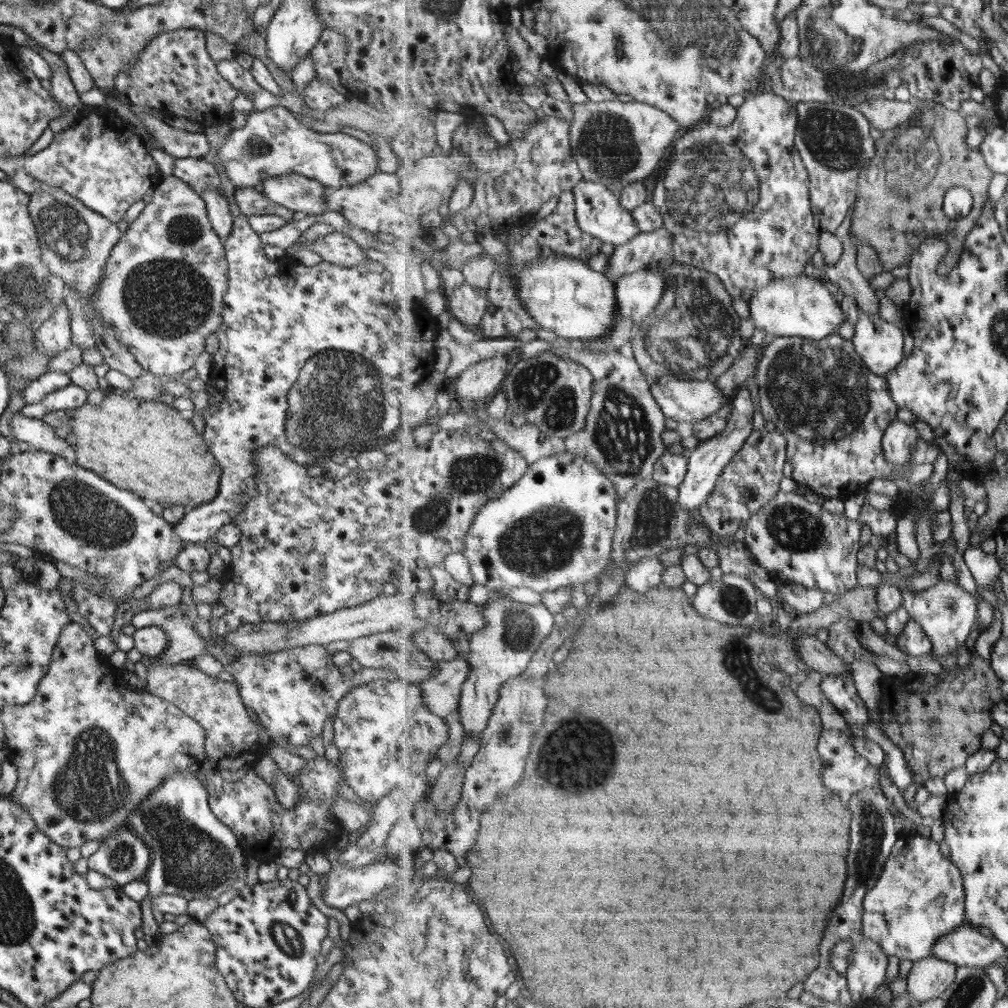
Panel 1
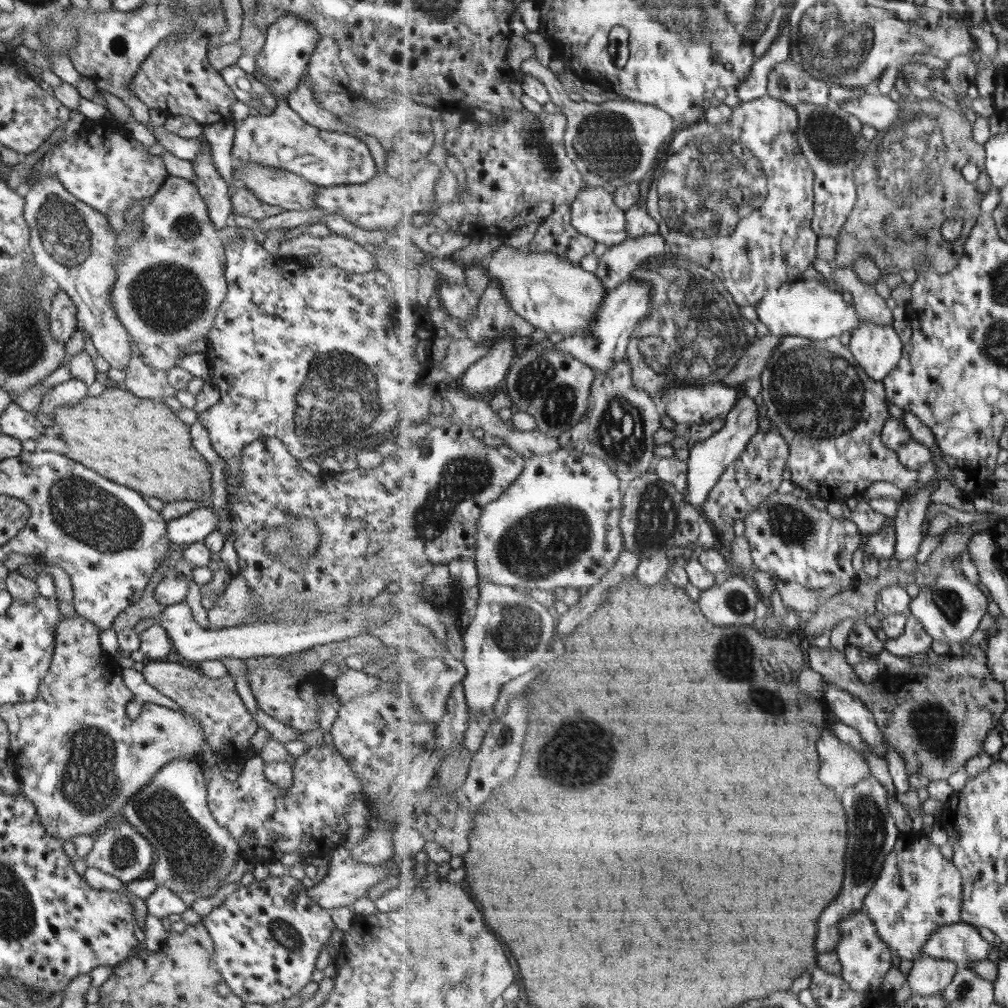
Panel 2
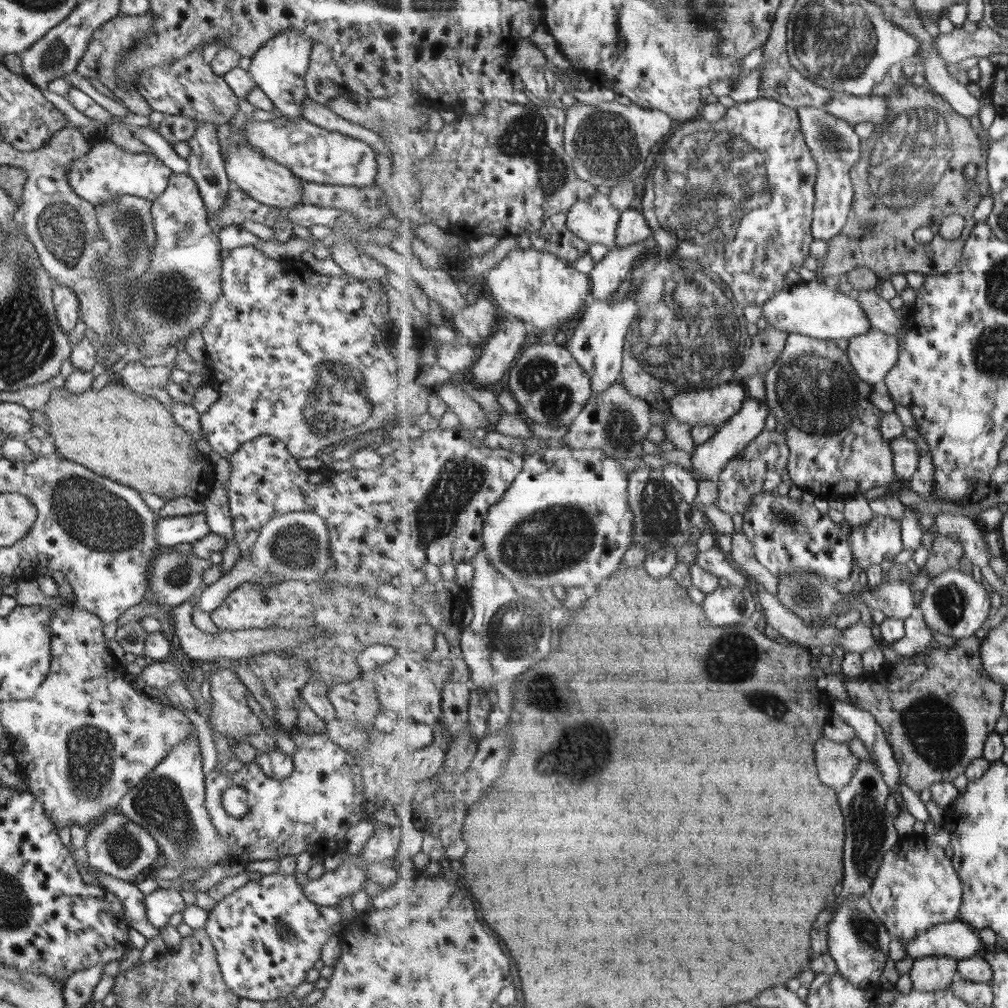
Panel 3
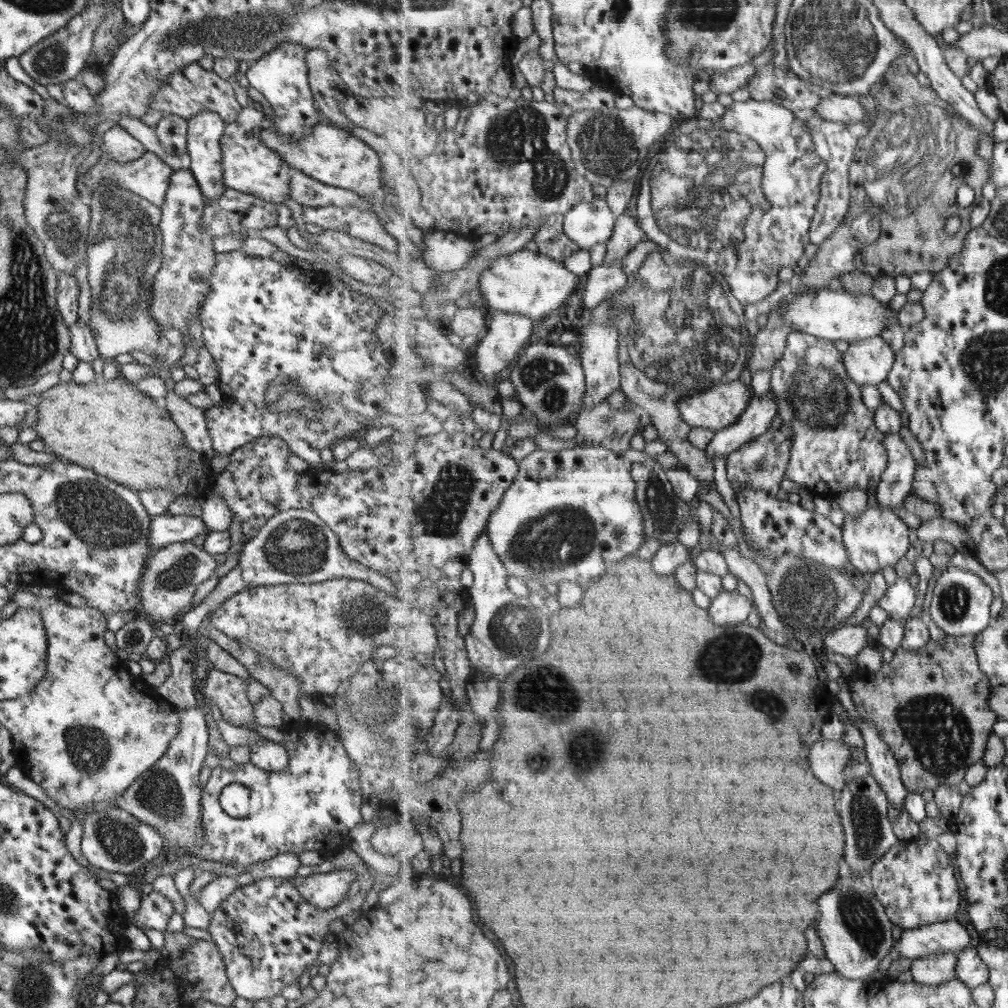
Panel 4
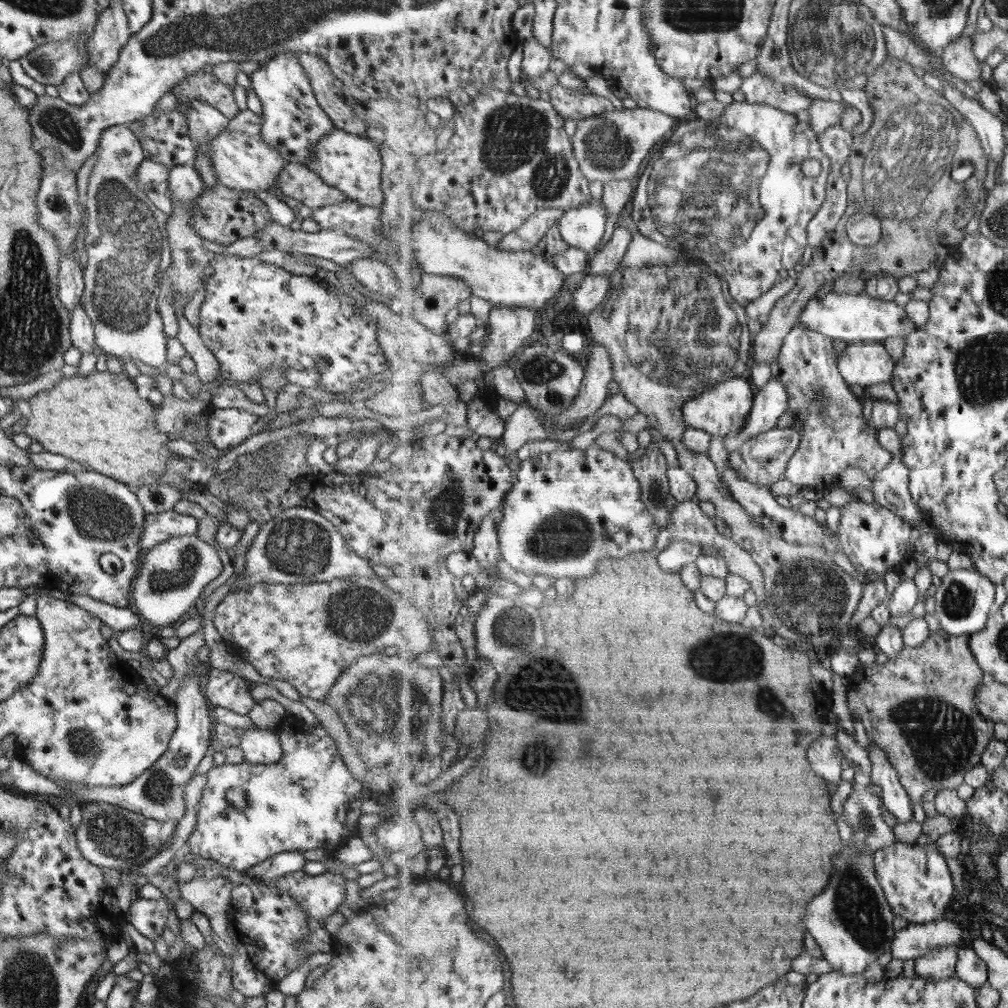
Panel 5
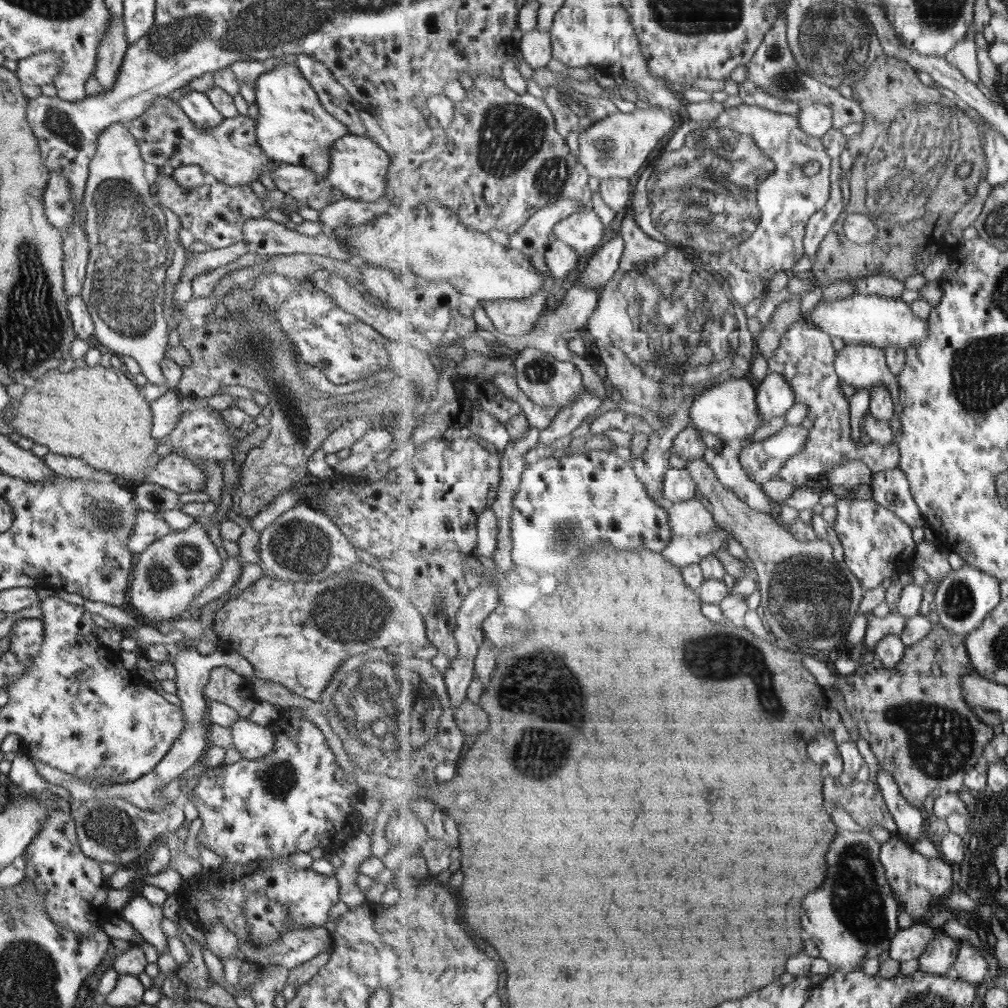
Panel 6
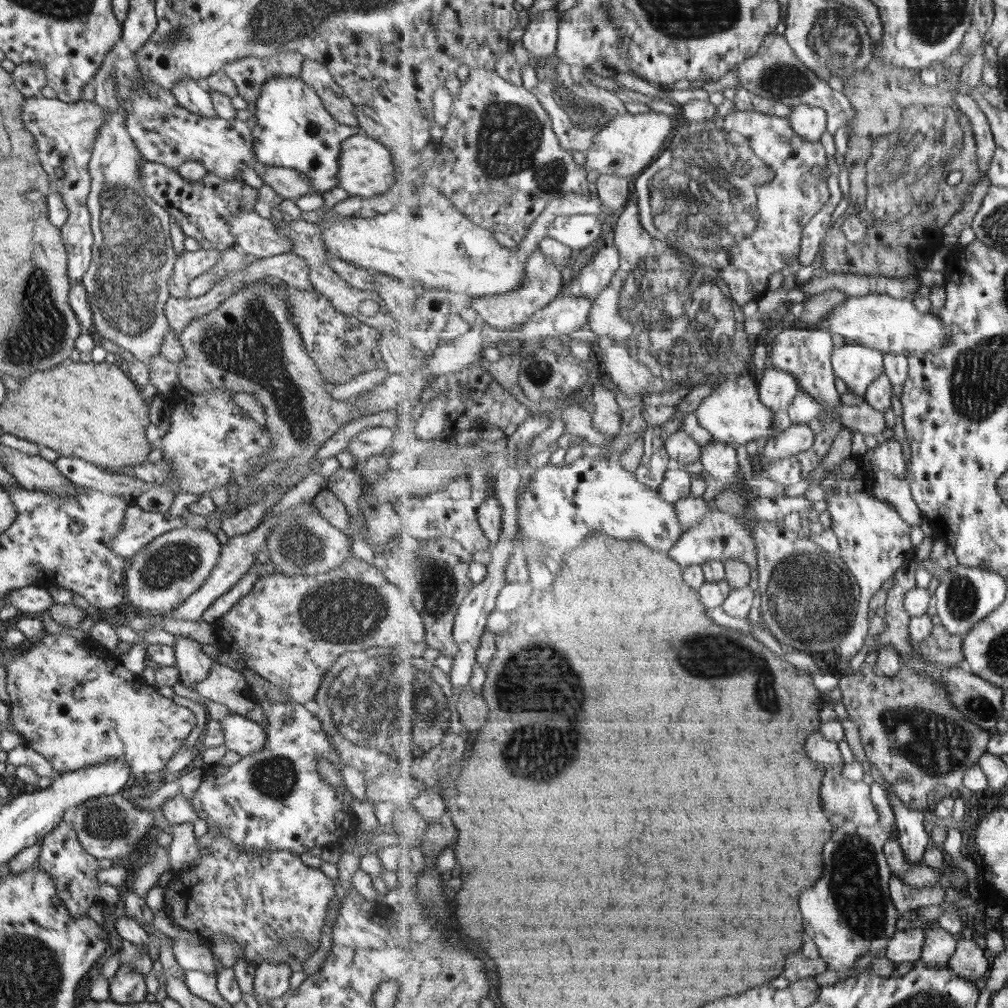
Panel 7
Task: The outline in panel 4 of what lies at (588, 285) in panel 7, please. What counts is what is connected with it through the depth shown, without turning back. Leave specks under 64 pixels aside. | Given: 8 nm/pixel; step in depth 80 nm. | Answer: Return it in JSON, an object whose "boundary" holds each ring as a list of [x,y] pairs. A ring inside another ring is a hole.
{"boundary":[[[623,214],[616,219],[613,236],[607,242],[607,251],[603,263],[625,258],[637,244],[647,238],[636,216]]]}

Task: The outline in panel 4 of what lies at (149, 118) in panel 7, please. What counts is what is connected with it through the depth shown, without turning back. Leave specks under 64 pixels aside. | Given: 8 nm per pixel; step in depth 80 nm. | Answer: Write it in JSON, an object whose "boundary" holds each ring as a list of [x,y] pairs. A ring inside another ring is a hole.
{"boundary":[[[250,105],[241,108],[235,120],[224,126],[222,136],[219,138],[223,182],[227,188],[252,195],[273,205],[281,205],[289,199],[290,167],[259,141],[263,121],[262,111]],[[163,114],[161,120],[153,126],[153,134],[161,144],[166,155],[177,155],[186,152],[186,120],[175,114]]]}

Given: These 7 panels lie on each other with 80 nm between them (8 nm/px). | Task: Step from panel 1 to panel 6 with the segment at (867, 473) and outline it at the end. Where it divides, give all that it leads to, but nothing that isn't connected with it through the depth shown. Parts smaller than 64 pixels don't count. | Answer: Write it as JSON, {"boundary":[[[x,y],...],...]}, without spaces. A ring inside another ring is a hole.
{"boundary":[[[802,319],[792,325],[782,336],[781,347],[777,349],[775,356],[768,359],[770,372],[782,374],[796,392],[796,402],[804,402],[808,406],[808,418],[811,418],[812,422],[806,447],[799,454],[787,460],[779,474],[779,478],[791,482],[797,488],[800,488],[802,484],[809,482],[809,480],[816,482],[817,478],[827,477],[827,474],[838,464],[843,464],[848,460],[861,460],[874,473],[895,470],[900,466],[902,456],[898,449],[873,442],[860,443],[859,445],[853,442],[853,436],[851,436],[851,402],[845,396],[845,392],[841,388],[840,376],[837,374],[837,352],[837,348],[833,348],[833,336],[821,330],[812,322]]]}

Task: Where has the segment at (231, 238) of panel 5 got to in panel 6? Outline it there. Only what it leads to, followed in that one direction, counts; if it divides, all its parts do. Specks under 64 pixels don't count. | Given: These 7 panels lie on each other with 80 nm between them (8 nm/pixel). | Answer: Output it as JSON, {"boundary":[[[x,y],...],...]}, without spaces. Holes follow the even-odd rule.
{"boundary":[[[157,169],[154,183],[149,187],[152,197],[159,206],[171,210],[178,216],[180,226],[189,231],[194,240],[200,240],[213,249],[220,249],[242,240],[241,225],[248,218],[265,217],[261,208],[259,193],[245,186],[227,186],[216,181],[213,184],[203,184],[195,190],[182,190],[169,175],[168,170]]]}

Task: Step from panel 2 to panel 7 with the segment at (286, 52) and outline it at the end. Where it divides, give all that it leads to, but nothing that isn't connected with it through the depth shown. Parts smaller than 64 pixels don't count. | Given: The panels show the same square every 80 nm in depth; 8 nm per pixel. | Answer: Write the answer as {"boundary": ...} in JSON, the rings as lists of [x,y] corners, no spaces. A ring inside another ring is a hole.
{"boundary":[[[275,76],[265,80],[255,100],[255,110],[256,122],[249,136],[257,163],[297,170],[306,176],[316,194],[338,187],[337,157],[341,142],[361,132],[360,128],[337,124],[323,109],[315,92],[298,77]]]}

